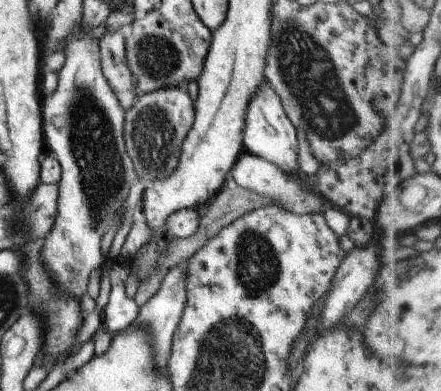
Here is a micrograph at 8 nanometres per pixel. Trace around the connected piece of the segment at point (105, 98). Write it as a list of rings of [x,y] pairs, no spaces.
[[[82,17],[79,26],[74,27],[64,37],[67,41],[66,47],[59,53],[64,61],[58,72],[58,87],[52,97],[44,101],[42,107],[46,129],[44,139],[61,166],[58,217],[52,231],[46,235],[42,255],[44,261],[48,263],[48,269],[56,275],[58,283],[64,287],[66,296],[76,296],[78,299],[86,293],[90,273],[104,263],[100,252],[102,236],[110,230],[116,215],[122,211],[132,187],[130,181],[136,174],[127,155],[123,137],[125,110],[103,77],[99,40],[96,41],[94,37],[88,35],[91,29],[92,27],[88,26]]]

